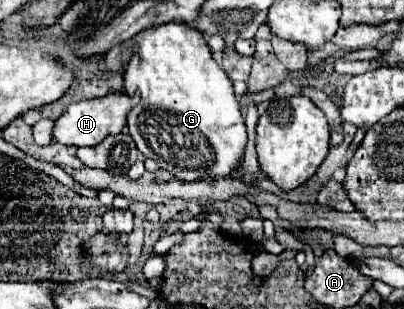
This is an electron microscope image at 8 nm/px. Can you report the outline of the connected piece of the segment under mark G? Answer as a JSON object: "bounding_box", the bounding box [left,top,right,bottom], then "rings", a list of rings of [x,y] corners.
{"bounding_box":[123,22,247,182],"rings":[[[167,22],[137,34],[127,42],[133,46],[133,56],[123,72],[125,92],[129,96],[141,94],[139,104],[127,116],[127,128],[137,144],[137,150],[159,164],[159,168],[171,172],[181,182],[209,180],[211,176],[231,176],[245,154],[247,130],[241,114],[239,100],[235,98],[233,84],[223,68],[213,60],[211,50],[201,32],[191,30],[185,22]]]}

